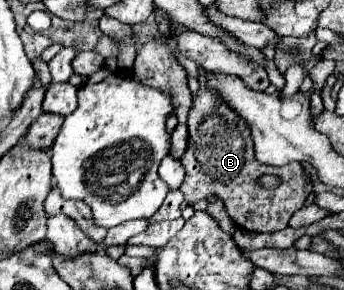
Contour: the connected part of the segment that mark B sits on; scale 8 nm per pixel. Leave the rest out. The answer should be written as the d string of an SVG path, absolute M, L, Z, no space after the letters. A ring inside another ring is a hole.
M198 67L198 83L200 91L198 95L194 95L188 113L188 147L180 157L186 169L184 181L180 185L184 201L188 205L194 205L196 201L214 195L226 205L230 219L246 231L274 233L284 229L290 217L304 207L306 197L312 191L312 181L304 175L300 163L290 163L282 167L258 163L254 157L254 143L246 121L206 87L206 71L202 67ZM266 173L280 179L280 185L276 189L266 189L258 183L260 177Z

